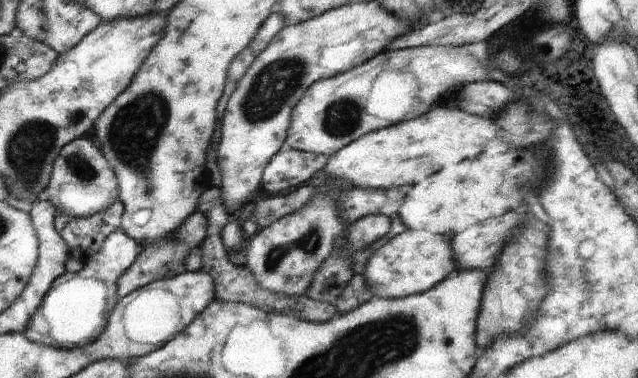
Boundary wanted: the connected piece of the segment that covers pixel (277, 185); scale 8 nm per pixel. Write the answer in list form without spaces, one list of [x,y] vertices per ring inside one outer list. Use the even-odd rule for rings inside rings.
[[[282,148],[264,169],[261,186],[270,194],[283,194],[322,174],[328,157],[308,151]]]

